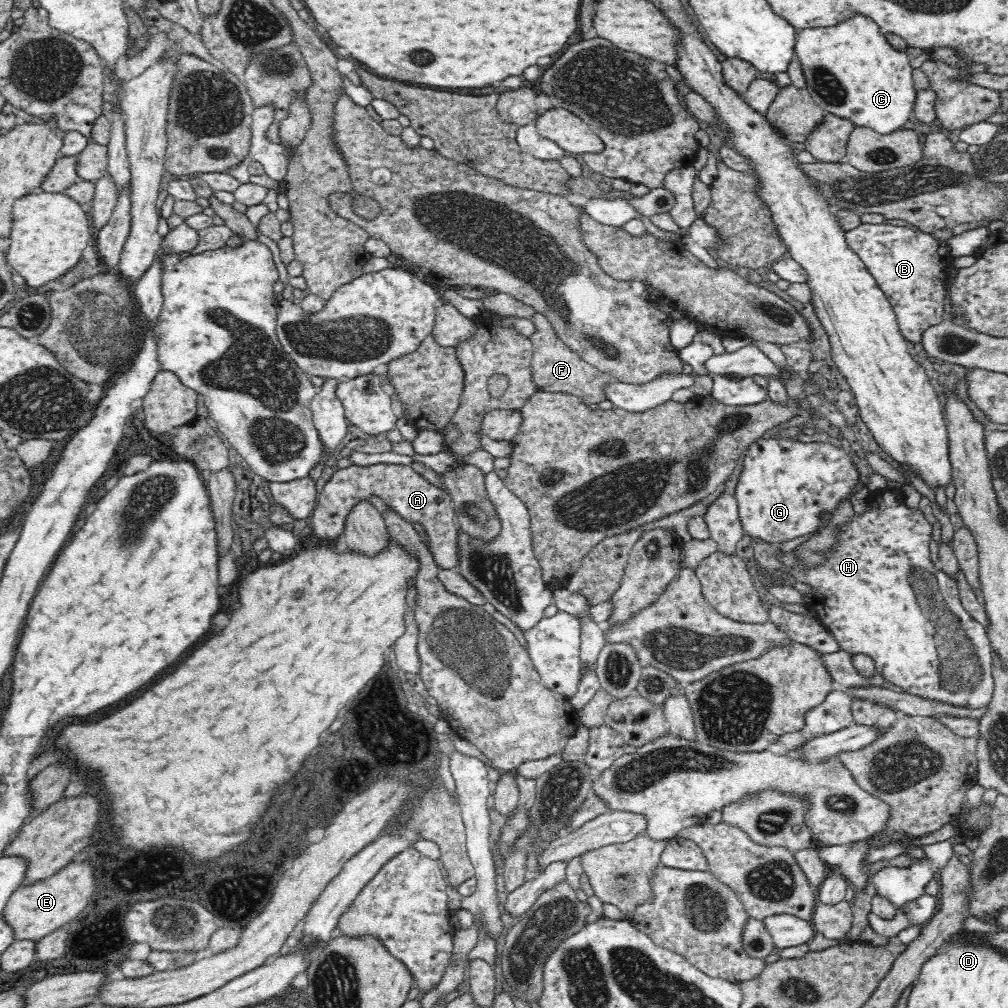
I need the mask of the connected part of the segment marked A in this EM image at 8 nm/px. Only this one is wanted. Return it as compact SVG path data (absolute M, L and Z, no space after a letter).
M374 464L373 466L350 466L338 469L324 484L311 512L312 530L322 542L333 542L344 532L344 520L352 506L360 498L376 494L392 510L408 522L420 522L426 528L432 556L440 569L453 569L460 564L459 528L455 519L455 508L449 492L432 484L426 476L416 472L412 466L400 464Z

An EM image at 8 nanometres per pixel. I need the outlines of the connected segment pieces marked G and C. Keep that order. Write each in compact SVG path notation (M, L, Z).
M792 438L755 440L748 447L743 464L735 492L740 520L746 534L768 543L784 542L814 532L820 526L818 514L824 510L834 513L838 502L851 498L852 488L860 480L860 473L849 453L825 443L796 442Z
M854 12L850 18L834 26L796 29L794 52L795 58L800 61L810 96L825 113L851 120L855 126L868 127L884 135L904 127L908 120L912 120L916 100L912 64L904 51L892 47L870 16Z

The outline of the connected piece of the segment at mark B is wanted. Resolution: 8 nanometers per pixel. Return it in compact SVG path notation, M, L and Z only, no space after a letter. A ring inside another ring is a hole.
M862 223L858 228L846 231L848 246L864 261L869 273L890 301L897 317L901 336L913 344L922 344L922 336L928 328L944 320L944 286L948 280L946 260L950 258L945 243L931 233L917 231L899 225Z

